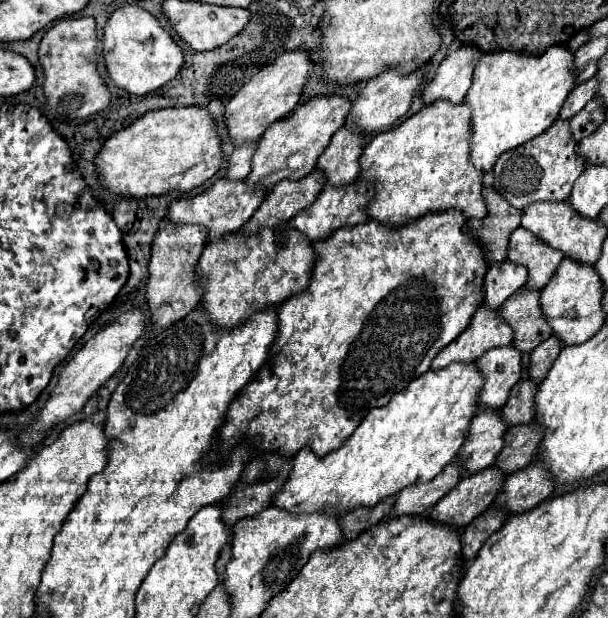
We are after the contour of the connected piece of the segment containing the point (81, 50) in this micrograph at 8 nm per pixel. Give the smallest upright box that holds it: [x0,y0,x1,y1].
[37,17,111,119]

